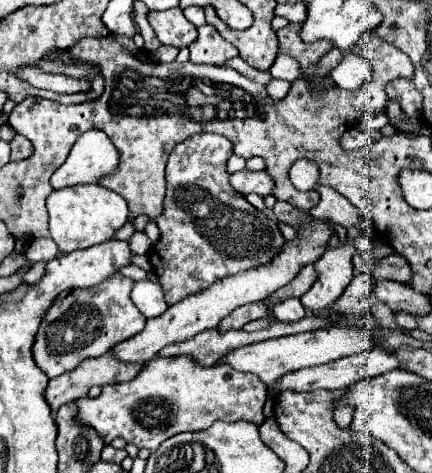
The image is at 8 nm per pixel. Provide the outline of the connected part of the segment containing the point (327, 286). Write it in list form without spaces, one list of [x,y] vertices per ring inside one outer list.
[[[346,240],[342,244],[342,248],[336,250],[326,250],[316,262],[316,270],[318,270],[318,280],[314,282],[314,286],[300,298],[302,306],[312,310],[312,312],[320,312],[326,310],[332,302],[336,302],[342,292],[350,286],[352,278],[354,278],[354,266],[352,266],[352,256],[356,254],[356,246],[354,240]]]

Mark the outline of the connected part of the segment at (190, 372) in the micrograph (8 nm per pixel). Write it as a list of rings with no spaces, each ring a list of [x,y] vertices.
[[[188,356],[178,358],[154,358],[144,364],[144,368],[138,372],[136,378],[130,382],[110,384],[102,388],[102,394],[98,398],[78,398],[76,400],[76,414],[74,420],[80,424],[86,424],[98,432],[98,436],[104,440],[104,444],[110,444],[114,438],[124,438],[128,444],[134,444],[138,448],[156,450],[164,440],[168,440],[174,434],[180,432],[198,432],[210,428],[216,420],[222,422],[254,422],[260,426],[264,422],[262,406],[266,402],[268,390],[262,380],[254,374],[238,372],[226,364],[202,368],[194,364]]]

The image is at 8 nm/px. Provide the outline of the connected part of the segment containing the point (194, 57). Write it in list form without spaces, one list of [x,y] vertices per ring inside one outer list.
[[[210,24],[198,28],[198,38],[188,48],[190,48],[190,62],[196,64],[222,66],[228,58],[238,56],[238,50],[230,42],[226,42],[218,34],[218,30]]]

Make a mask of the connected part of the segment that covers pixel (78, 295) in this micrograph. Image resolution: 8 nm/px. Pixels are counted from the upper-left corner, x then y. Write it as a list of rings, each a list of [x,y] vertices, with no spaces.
[[[116,274],[94,288],[58,294],[52,306],[42,316],[32,346],[32,356],[38,368],[48,378],[56,378],[64,372],[74,370],[78,364],[82,364],[82,360],[106,354],[114,344],[128,340],[138,330],[142,330],[146,324],[146,316],[134,306],[130,298],[132,286],[132,278]]]

